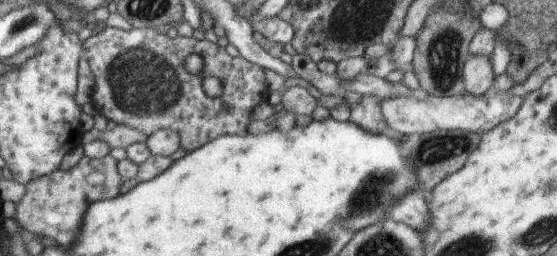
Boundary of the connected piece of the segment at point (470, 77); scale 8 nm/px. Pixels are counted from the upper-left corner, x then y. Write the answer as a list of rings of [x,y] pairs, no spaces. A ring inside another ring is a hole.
[[[469,54],[463,64],[461,78],[467,94],[473,96],[483,94],[495,82],[490,56]]]

